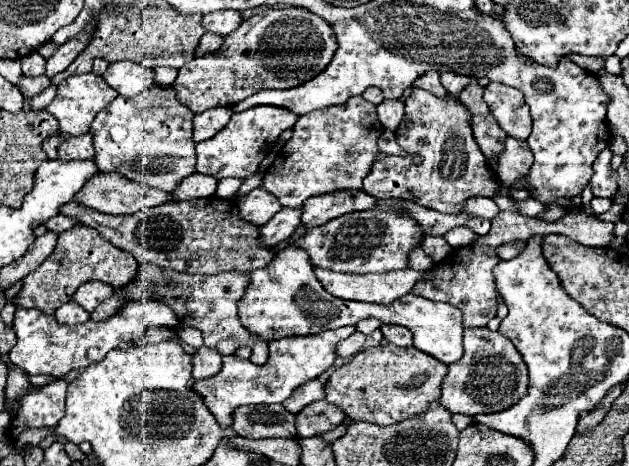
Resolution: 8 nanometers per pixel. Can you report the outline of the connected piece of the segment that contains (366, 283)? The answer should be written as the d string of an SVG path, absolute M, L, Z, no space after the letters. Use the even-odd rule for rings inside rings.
M434 266L426 272L420 270L402 270L402 272L388 272L388 274L338 274L316 268L316 278L336 298L342 300L362 300L362 302L380 302L390 304L392 300L408 294L416 280L432 276Z

